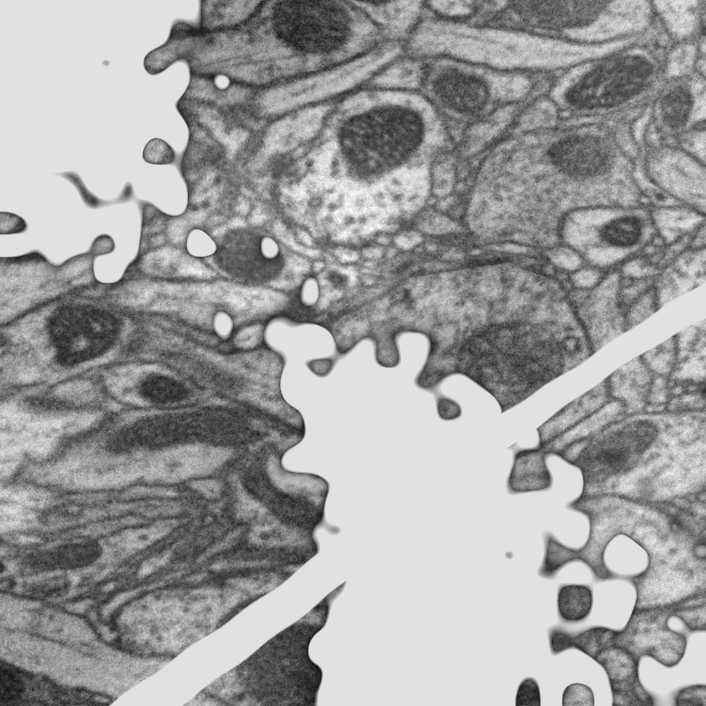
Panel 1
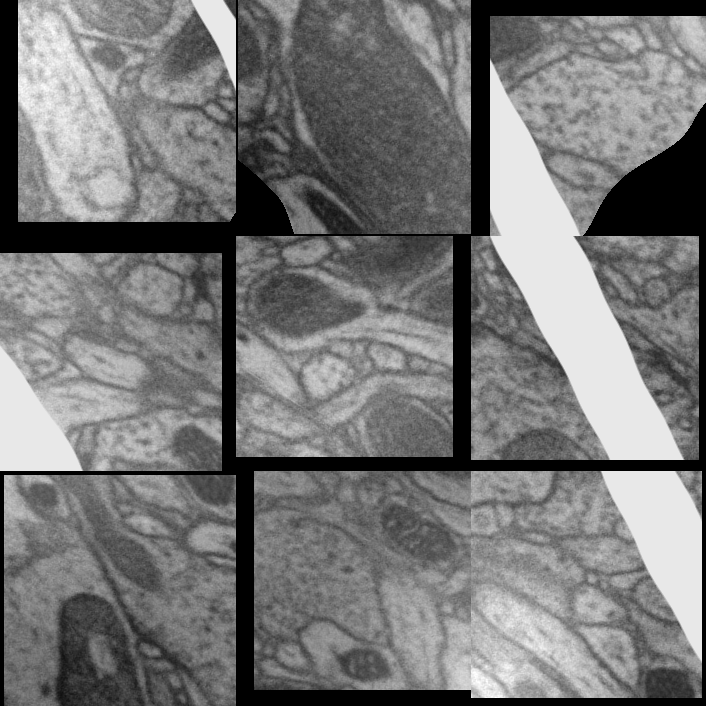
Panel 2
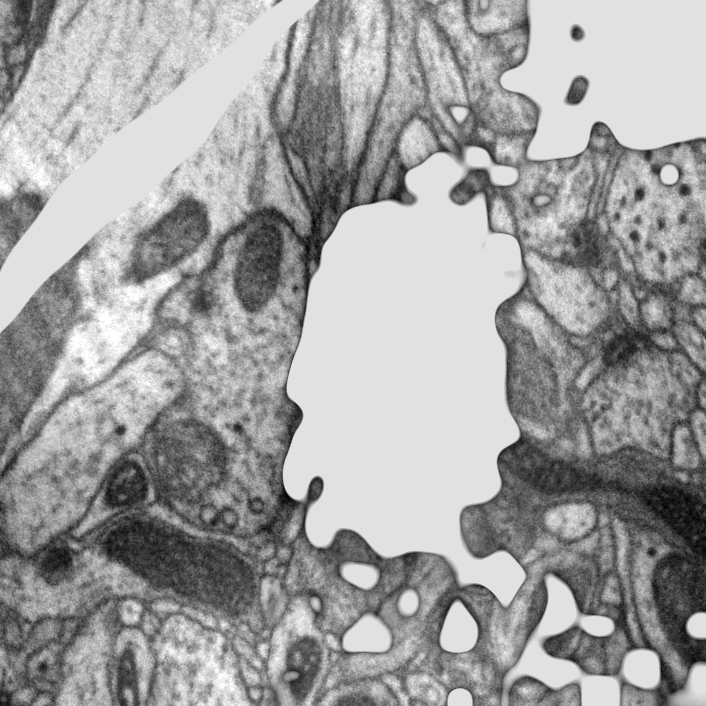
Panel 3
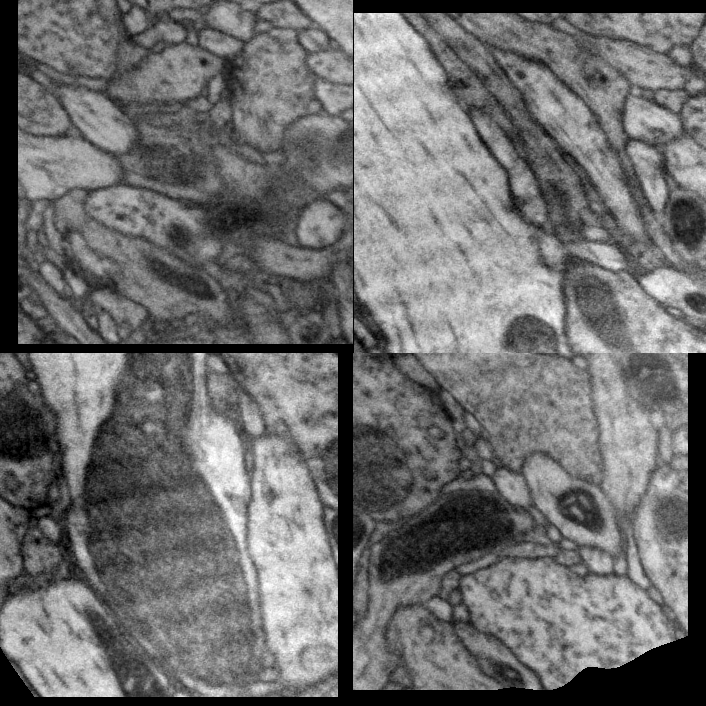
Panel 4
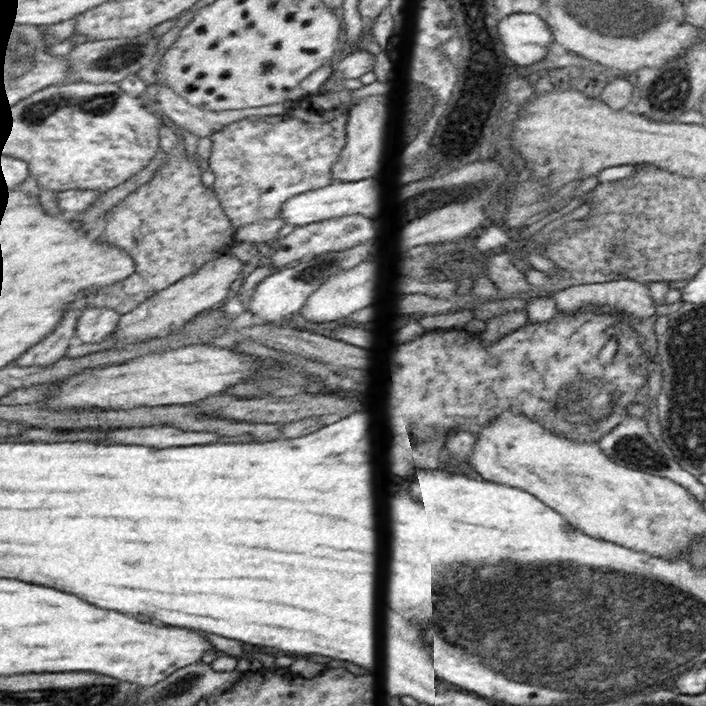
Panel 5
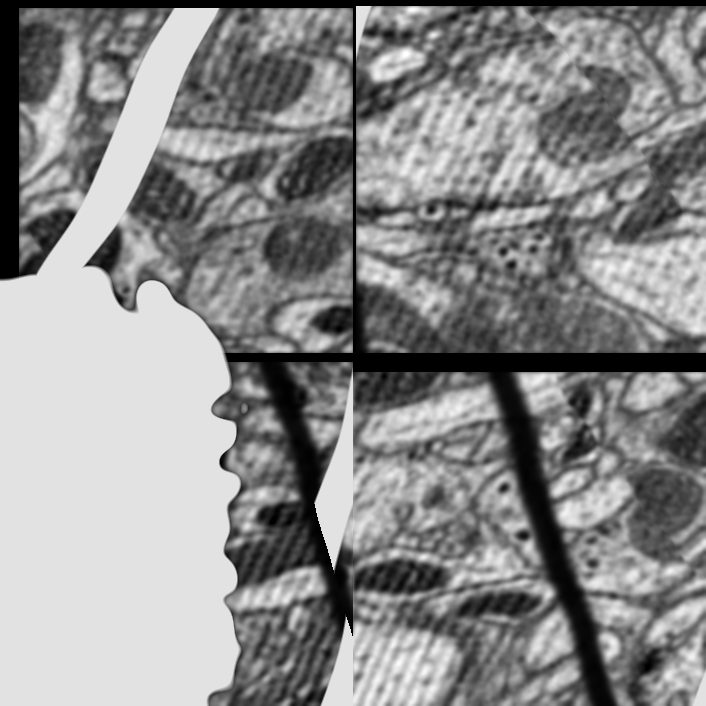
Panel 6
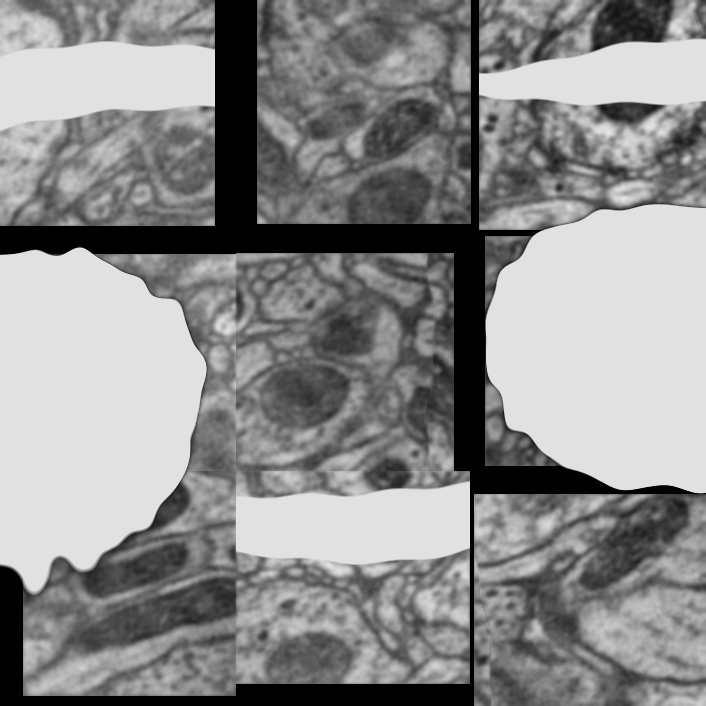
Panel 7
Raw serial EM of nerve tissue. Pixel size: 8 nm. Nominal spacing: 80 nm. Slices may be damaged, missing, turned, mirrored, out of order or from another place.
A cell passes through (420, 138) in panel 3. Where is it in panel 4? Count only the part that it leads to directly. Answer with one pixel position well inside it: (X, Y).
(644, 121)

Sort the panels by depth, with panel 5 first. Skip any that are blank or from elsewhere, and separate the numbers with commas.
5, 3, 4, 2, 1, 6, 7

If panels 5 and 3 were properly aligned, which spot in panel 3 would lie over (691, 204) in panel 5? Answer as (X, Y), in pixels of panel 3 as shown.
(353, 612)

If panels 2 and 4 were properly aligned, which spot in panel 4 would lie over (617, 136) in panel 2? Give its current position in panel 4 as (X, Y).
(557, 647)

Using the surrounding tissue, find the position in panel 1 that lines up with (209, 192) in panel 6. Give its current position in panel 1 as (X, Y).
(505, 97)

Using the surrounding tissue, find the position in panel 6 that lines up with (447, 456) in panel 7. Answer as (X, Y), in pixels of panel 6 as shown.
(157, 262)

